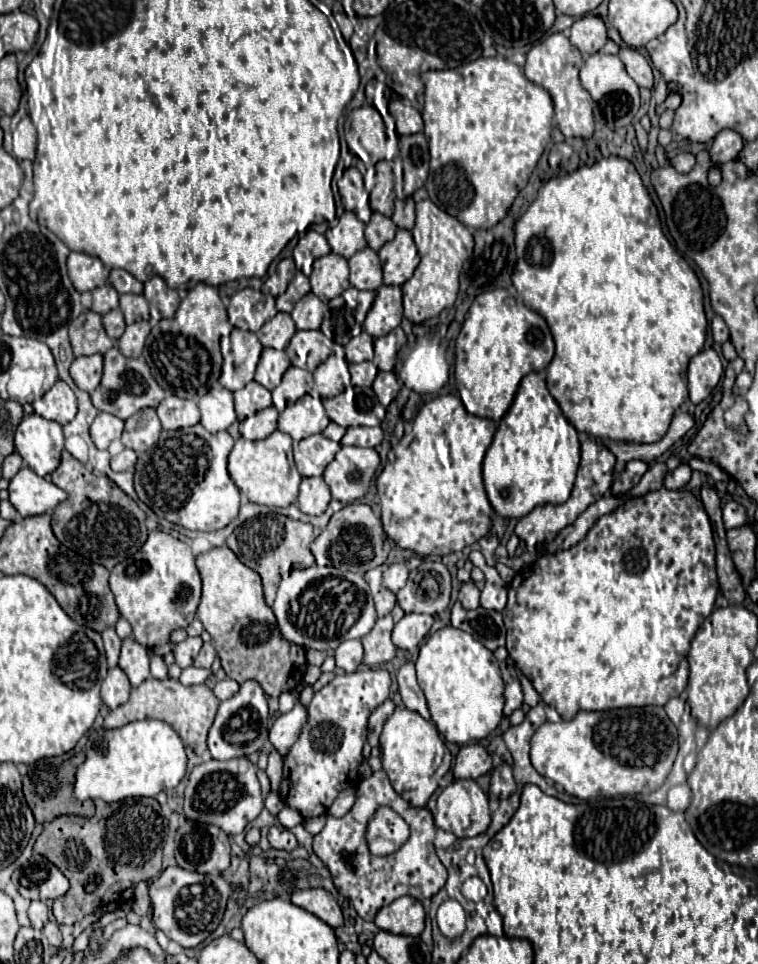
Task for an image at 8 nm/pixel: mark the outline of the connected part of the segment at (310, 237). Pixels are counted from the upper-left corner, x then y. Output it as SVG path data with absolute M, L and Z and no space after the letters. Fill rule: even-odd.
M309 229L306 235L299 239L292 257L296 268L306 276L310 276L316 257L328 255L330 252L331 248L325 235Z

